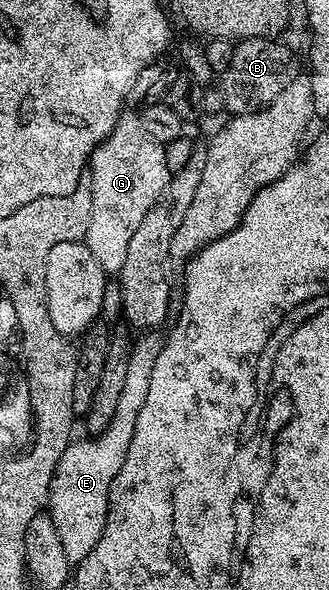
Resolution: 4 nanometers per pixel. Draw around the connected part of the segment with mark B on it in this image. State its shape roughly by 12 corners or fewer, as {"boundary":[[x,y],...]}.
{"boundary":[[272,38],[241,40],[228,68],[228,114],[262,110],[301,61]]}

